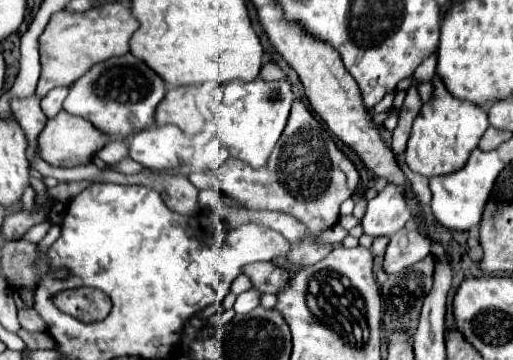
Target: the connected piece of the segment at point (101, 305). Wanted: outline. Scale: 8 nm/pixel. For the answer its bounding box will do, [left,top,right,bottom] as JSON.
[54,287,112,323]

